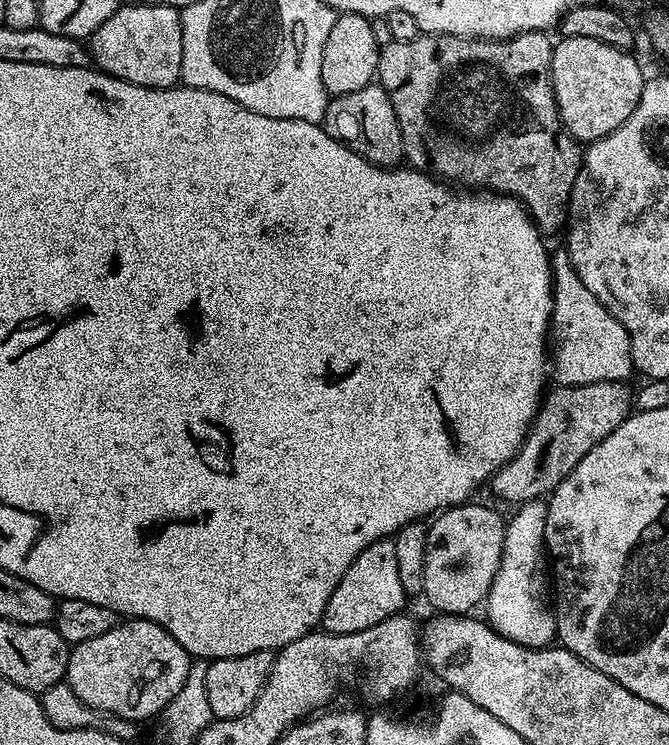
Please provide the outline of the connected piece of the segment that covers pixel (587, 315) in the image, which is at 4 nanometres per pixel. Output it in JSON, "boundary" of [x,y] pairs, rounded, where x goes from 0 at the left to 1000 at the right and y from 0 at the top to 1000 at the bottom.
{"boundary":[[[837,336],[824,350],[825,356],[825,427],[822,431],[822,489],[831,493],[831,511],[837,518],[851,515],[880,515],[882,513],[918,513],[919,510],[937,511],[939,503],[946,503],[945,466],[939,444],[900,411],[900,405],[876,384],[870,384],[870,373],[855,356],[855,348],[848,337]]]}

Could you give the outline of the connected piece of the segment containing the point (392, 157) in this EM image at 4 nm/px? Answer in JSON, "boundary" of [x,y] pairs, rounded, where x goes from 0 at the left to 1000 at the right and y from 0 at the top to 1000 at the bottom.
{"boundary":[[[567,111],[541,115],[541,121],[529,121],[529,126],[495,130],[484,149],[481,170],[502,188],[510,188],[541,212],[568,226],[590,226],[604,215],[601,174],[595,169],[589,142]]]}

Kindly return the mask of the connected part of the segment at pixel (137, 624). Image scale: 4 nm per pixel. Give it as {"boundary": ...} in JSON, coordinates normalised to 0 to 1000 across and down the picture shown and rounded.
{"boundary":[[[191,830],[158,846],[158,851],[135,856],[135,862],[115,864],[103,874],[99,917],[124,945],[133,945],[163,961],[181,961],[199,969],[211,969],[209,966],[221,966],[226,961],[238,962],[247,954],[250,945],[278,915],[283,890],[281,874],[253,848],[242,846],[242,840],[223,832]]]}

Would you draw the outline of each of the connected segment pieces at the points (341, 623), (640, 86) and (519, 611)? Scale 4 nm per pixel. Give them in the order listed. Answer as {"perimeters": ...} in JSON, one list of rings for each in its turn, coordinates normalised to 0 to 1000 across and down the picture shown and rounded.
{"perimeters":[[[[575,722],[547,733],[535,749],[511,770],[511,781],[499,787],[499,797],[493,797],[493,808],[487,808],[487,819],[481,834],[483,847],[505,851],[529,851],[541,846],[553,846],[565,840],[577,830],[593,826],[607,807],[607,796],[601,792],[601,780],[595,777],[595,749],[589,749],[589,728]]],[[[842,50],[825,67],[825,121],[831,128],[831,141],[837,149],[837,162],[843,173],[859,188],[883,191],[924,174],[942,153],[948,153],[948,142],[954,142],[954,132],[963,119],[964,98],[957,98],[957,86],[945,77],[943,68],[918,62],[906,62],[906,56],[888,56],[888,51]]],[[[812,670],[788,671],[776,678],[771,687],[758,699],[753,711],[753,742],[741,766],[741,774],[734,784],[729,799],[725,800],[723,819],[726,819],[728,836],[747,854],[767,859],[788,870],[818,870],[833,858],[831,823],[822,809],[822,789],[813,785],[813,762],[816,768],[816,737],[813,734],[813,713],[816,711],[818,675]]]]}

